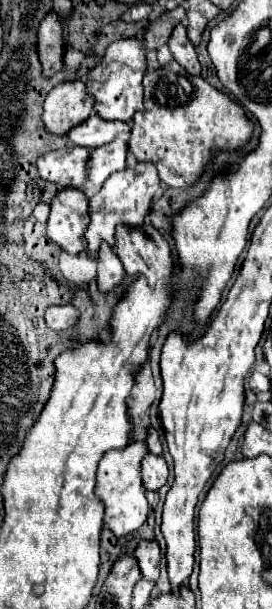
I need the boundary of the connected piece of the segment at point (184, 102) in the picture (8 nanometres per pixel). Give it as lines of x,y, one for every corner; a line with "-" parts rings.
177,61
143,77
145,111
133,115
129,149
137,161
151,161
167,187
191,187
201,177
215,151
237,151
253,133
245,111
203,77
189,75

